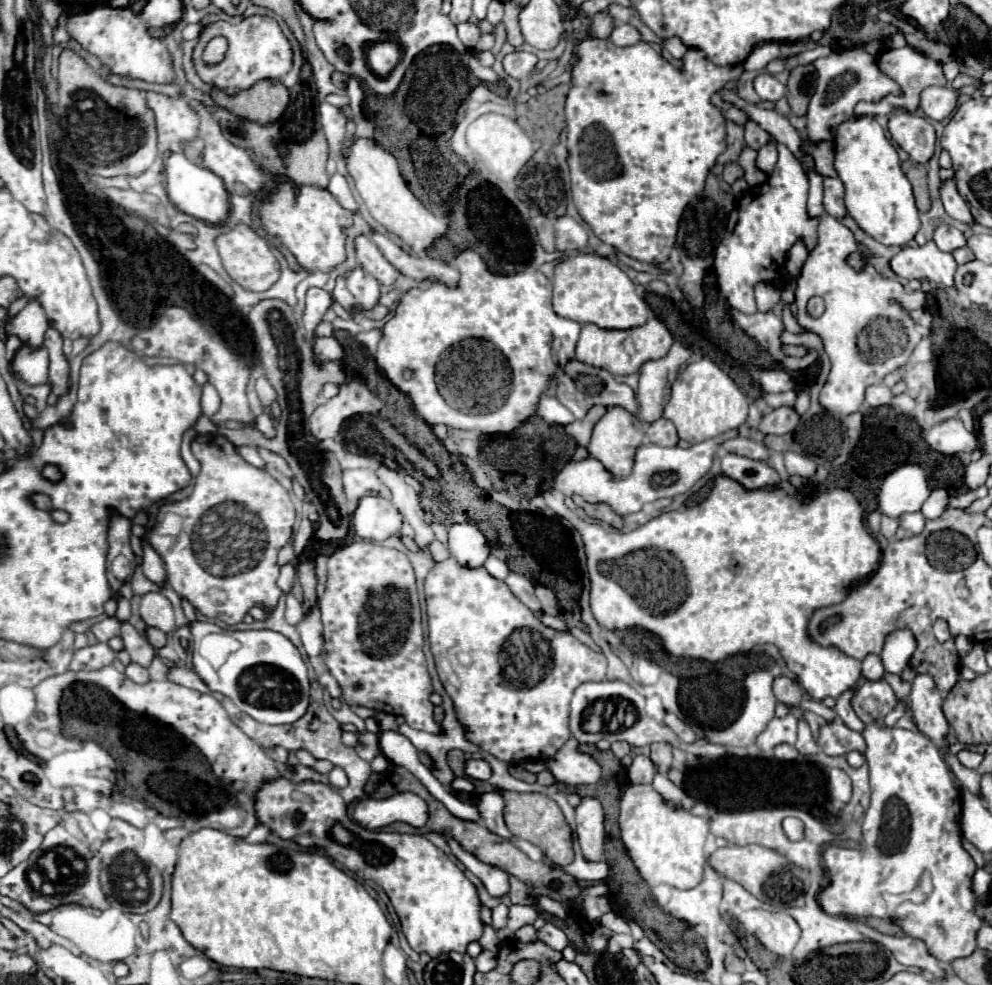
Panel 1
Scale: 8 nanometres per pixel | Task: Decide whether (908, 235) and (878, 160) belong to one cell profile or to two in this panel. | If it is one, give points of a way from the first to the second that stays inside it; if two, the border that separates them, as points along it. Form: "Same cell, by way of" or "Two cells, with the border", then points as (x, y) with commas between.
Same cell, by way of (908, 217), (895, 196)

